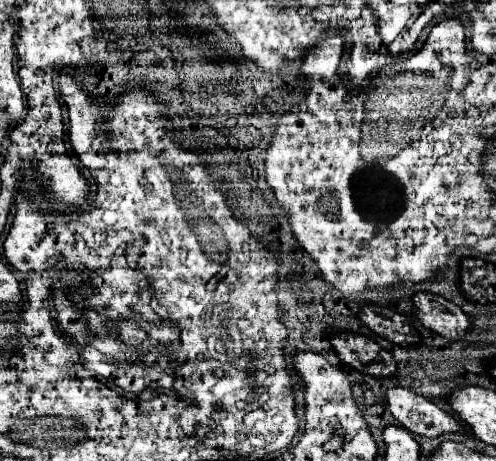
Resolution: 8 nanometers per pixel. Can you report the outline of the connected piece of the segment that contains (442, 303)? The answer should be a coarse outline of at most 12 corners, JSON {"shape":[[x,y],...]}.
{"shape":[[435,294],[413,298],[417,318],[447,340],[461,340],[471,318]]}

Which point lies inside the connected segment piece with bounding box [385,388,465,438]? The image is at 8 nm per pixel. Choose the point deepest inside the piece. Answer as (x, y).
(419, 415)

